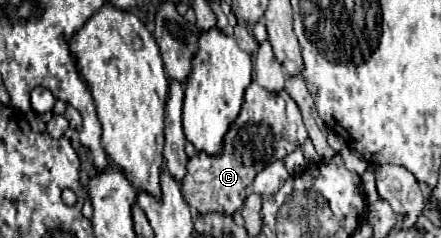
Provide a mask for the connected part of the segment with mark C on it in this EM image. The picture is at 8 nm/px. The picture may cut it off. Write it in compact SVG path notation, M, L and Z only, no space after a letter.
M255 81L245 91L243 109L227 133L223 153L219 157L207 157L197 153L187 163L187 175L183 179L183 195L187 203L201 215L223 213L233 215L249 195L249 185L255 175L269 163L285 159L289 153L303 147L307 141L307 129L303 125L299 107L285 93L267 93Z

